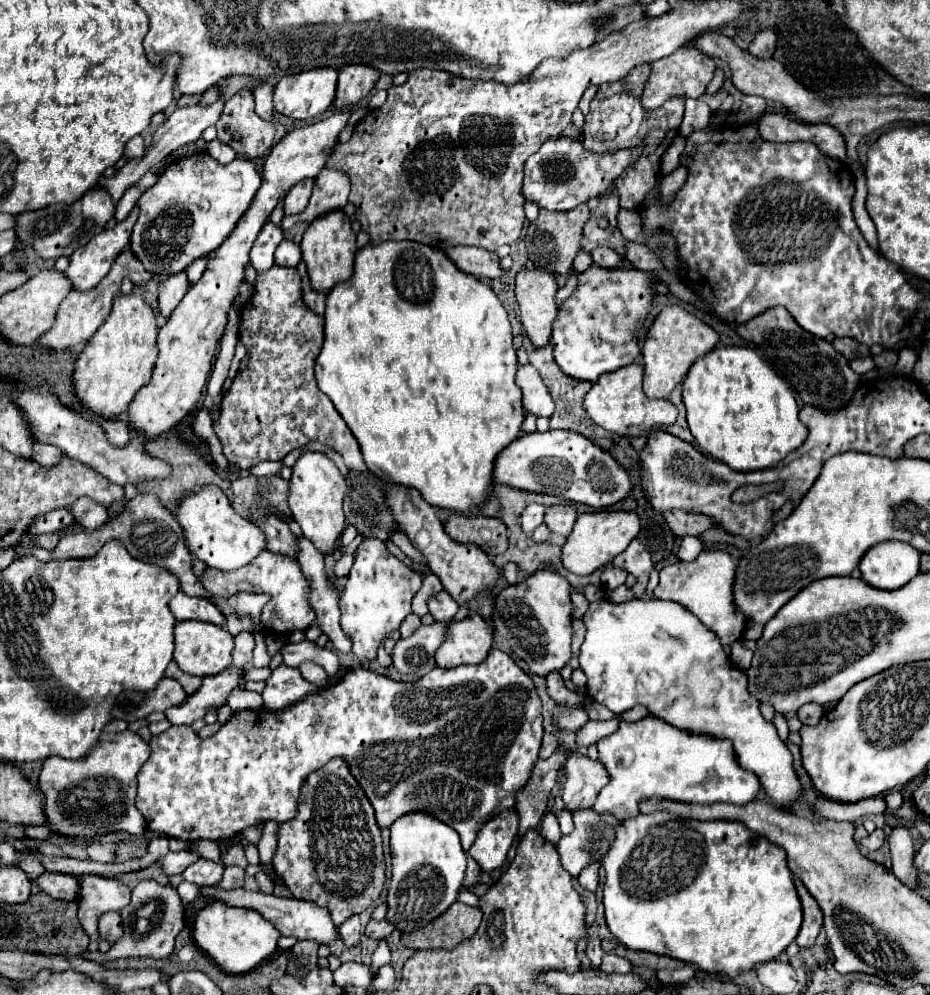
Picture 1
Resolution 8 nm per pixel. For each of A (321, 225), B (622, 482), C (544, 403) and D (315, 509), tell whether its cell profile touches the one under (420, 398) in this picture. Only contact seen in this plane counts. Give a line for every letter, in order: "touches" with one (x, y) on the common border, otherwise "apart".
A: touches (351, 275)
B: touches (499, 453)
C: touches (520, 389)
D: apart

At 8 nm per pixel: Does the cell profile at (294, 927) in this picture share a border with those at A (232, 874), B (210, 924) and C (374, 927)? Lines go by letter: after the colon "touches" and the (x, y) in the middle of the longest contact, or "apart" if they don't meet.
A: touches (228, 889)
B: touches (251, 909)
C: apart

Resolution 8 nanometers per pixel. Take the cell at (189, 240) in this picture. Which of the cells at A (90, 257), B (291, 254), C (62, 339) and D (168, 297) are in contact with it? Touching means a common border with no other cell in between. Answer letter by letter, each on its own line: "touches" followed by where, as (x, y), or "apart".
A: touches (133, 225)
B: apart
C: touches (139, 261)
D: touches (172, 274)

